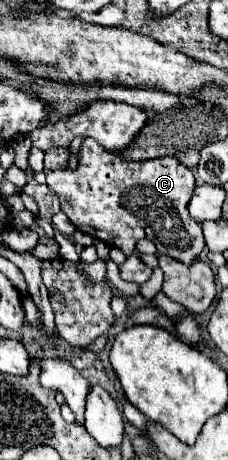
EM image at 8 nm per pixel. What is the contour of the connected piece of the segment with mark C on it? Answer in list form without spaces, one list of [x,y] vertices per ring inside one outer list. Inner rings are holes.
[[[85,138],[81,144],[77,170],[43,170],[43,172],[47,176],[47,186],[59,196],[61,210],[67,214],[71,224],[77,230],[107,242],[109,246],[117,246],[119,250],[123,250],[125,256],[135,252],[135,242],[139,238],[153,240],[159,254],[167,254],[185,264],[193,262],[205,246],[201,224],[195,222],[187,212],[187,204],[195,190],[195,176],[187,166],[177,162],[177,158],[167,156],[167,158],[127,162],[107,152],[103,146],[99,146],[99,142],[93,142],[93,138]]]

